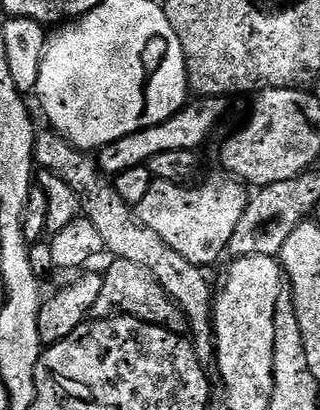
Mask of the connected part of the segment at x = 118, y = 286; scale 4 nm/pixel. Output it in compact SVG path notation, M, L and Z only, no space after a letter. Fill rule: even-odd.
M113 258L110 263L103 270L103 292L99 292L99 300L95 300L95 308L91 311L94 319L138 318L141 322L149 322L176 334L188 331L189 321L181 313L179 304L175 304L173 297L138 262Z

